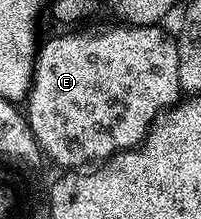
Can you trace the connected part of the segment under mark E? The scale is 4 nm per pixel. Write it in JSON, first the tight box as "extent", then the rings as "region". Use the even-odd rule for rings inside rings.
{"extent":[24,24,180,172],"region":[[[113,24],[107,30],[82,30],[79,34],[74,32],[62,32],[55,38],[50,38],[41,43],[38,49],[38,57],[34,60],[34,80],[30,84],[30,92],[24,99],[24,117],[30,123],[30,131],[38,142],[39,151],[46,154],[58,166],[66,166],[67,171],[74,172],[79,168],[89,167],[91,164],[101,164],[107,158],[113,158],[119,150],[132,150],[141,146],[146,139],[146,134],[151,126],[158,121],[160,115],[169,110],[171,106],[179,101],[180,91],[180,64],[178,63],[178,44],[173,33],[161,30],[161,25],[132,26],[129,24]]]}

